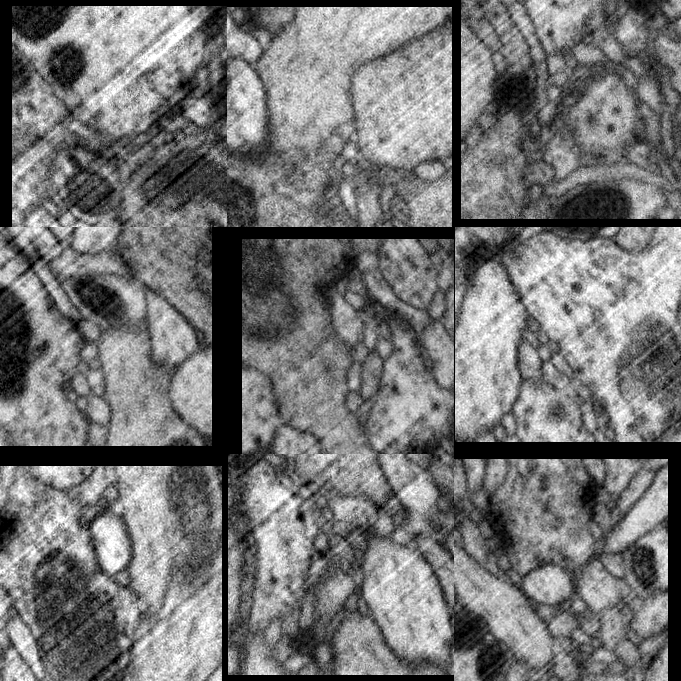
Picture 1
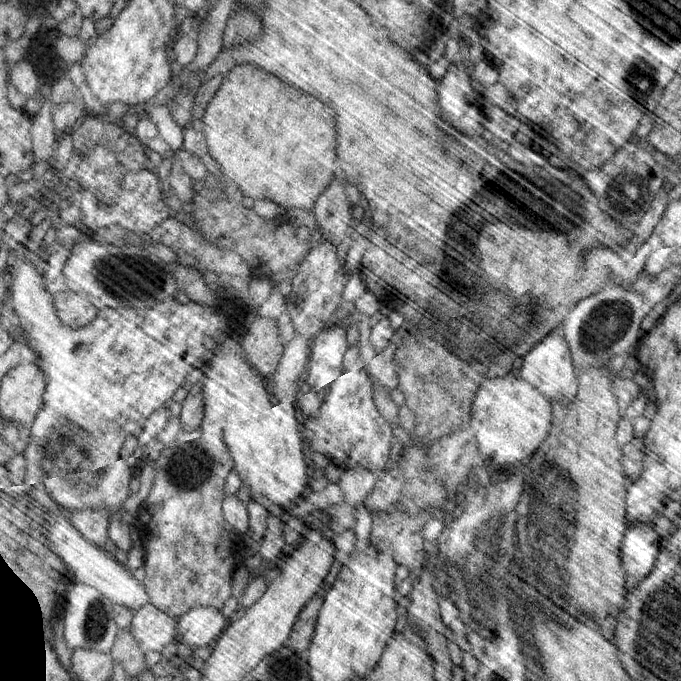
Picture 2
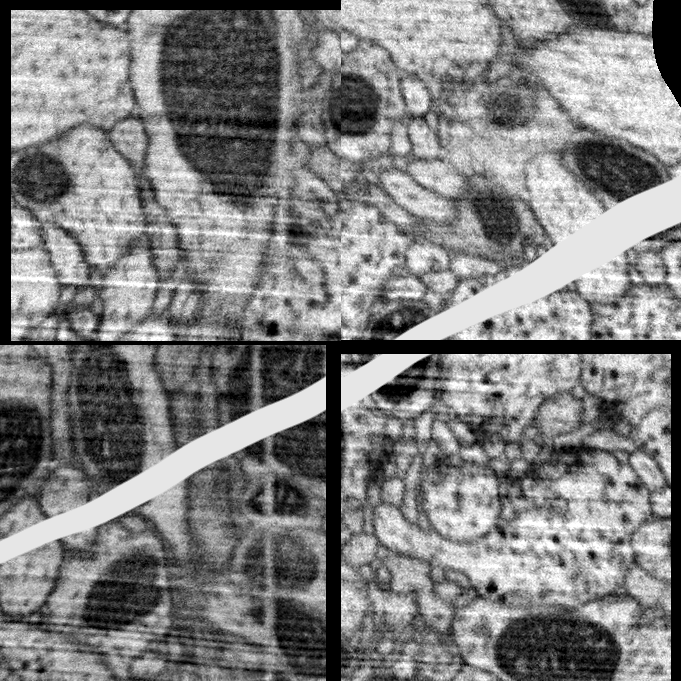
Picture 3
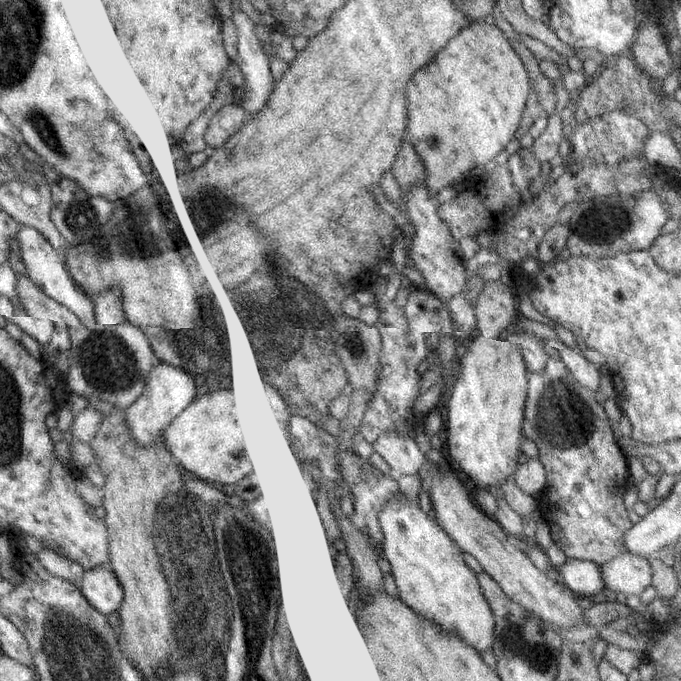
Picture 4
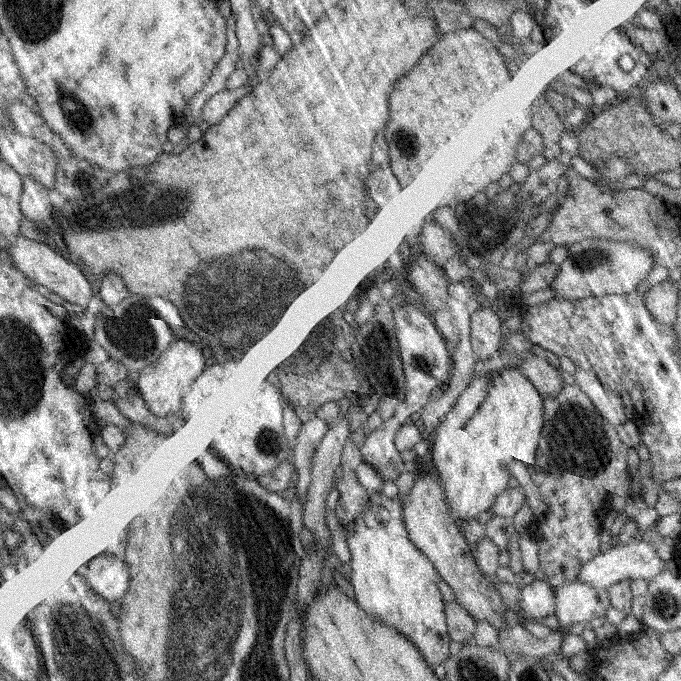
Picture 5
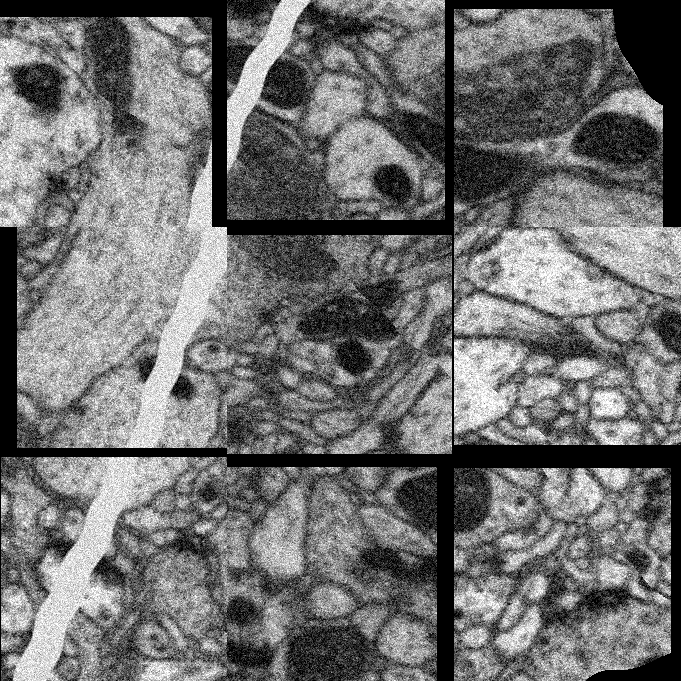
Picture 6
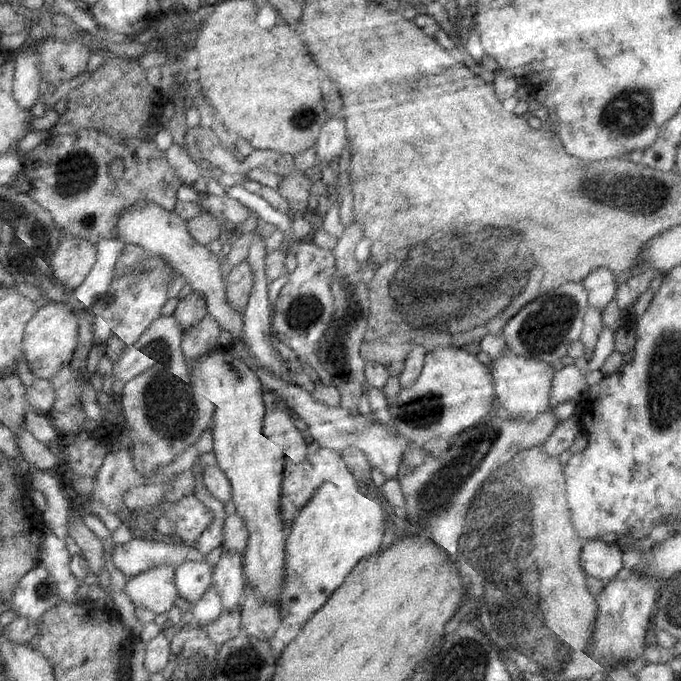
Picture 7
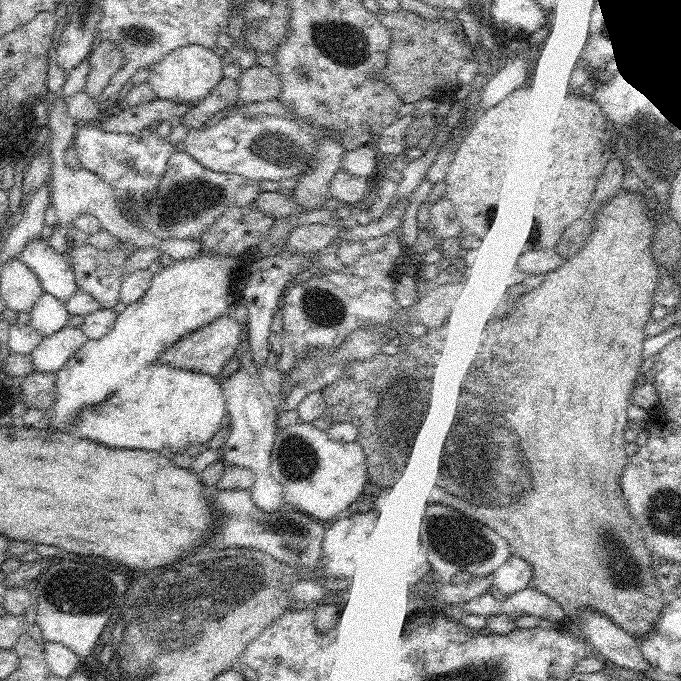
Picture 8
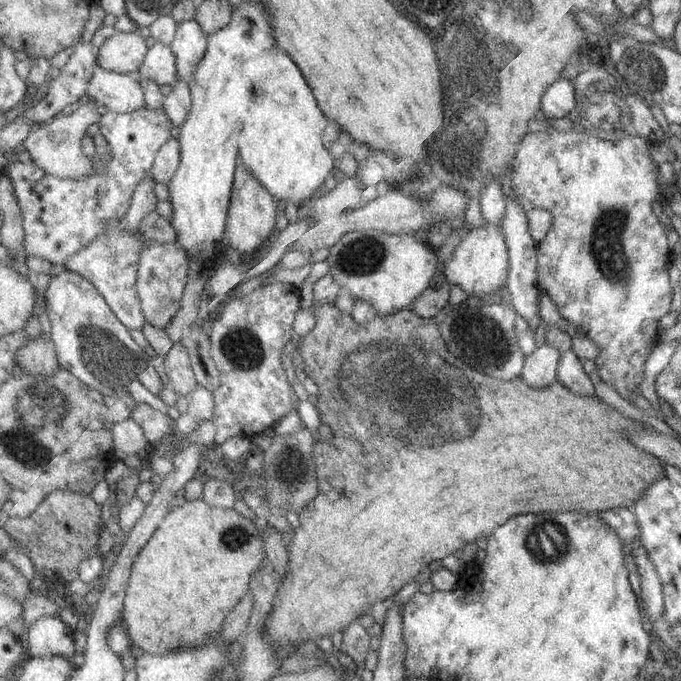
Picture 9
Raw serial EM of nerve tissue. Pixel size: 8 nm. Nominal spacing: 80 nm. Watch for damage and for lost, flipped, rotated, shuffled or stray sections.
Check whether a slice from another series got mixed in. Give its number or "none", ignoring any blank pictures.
3

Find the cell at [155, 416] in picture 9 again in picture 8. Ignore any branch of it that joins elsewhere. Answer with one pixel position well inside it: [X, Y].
[349, 189]

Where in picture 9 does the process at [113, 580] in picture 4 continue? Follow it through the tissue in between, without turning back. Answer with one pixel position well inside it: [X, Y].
[558, 100]

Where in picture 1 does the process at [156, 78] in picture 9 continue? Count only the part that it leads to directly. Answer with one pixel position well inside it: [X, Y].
[552, 585]

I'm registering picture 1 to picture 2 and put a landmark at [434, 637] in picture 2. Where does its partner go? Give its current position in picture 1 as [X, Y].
[322, 606]

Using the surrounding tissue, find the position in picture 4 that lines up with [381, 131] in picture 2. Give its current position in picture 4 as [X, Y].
[348, 112]

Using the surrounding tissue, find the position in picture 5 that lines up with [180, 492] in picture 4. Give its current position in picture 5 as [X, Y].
[205, 474]

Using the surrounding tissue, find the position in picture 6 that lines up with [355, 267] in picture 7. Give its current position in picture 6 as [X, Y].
[299, 319]

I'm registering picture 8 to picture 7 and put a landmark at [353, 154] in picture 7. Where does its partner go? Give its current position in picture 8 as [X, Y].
[521, 291]

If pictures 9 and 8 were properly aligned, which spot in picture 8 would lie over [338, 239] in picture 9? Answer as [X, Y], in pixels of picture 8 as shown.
[273, 440]

